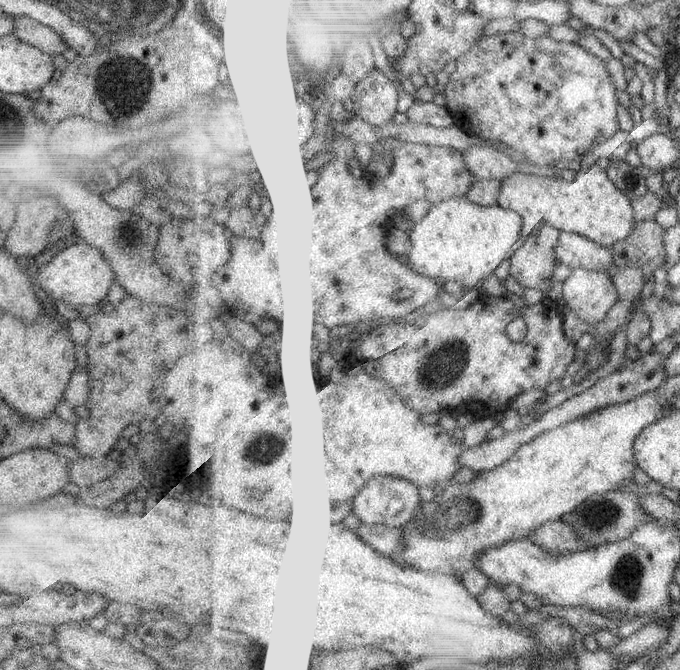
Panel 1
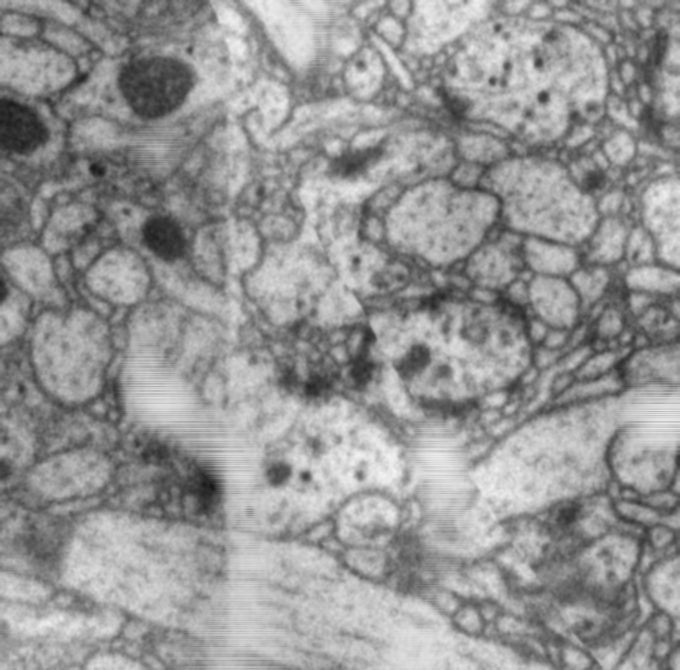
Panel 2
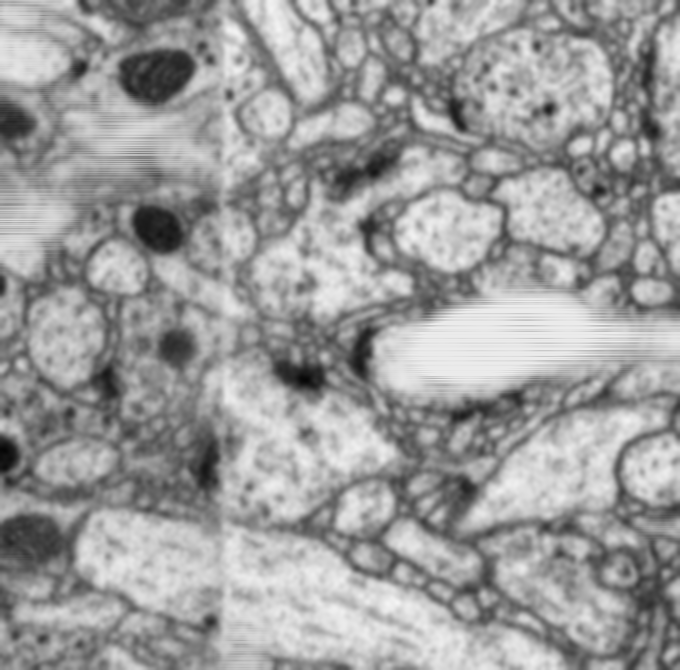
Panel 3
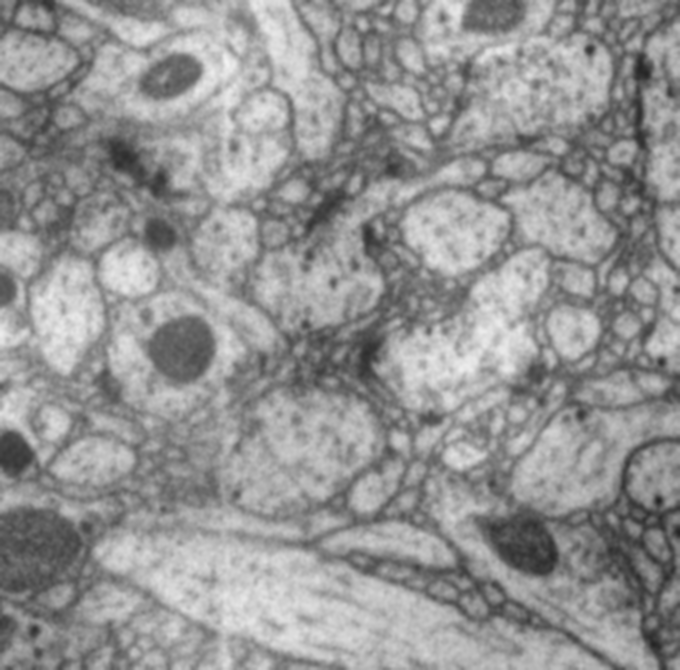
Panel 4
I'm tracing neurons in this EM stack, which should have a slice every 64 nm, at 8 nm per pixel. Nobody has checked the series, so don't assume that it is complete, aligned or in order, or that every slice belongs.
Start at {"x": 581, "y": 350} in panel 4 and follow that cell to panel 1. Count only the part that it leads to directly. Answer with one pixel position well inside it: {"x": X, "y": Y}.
{"x": 592, "y": 295}

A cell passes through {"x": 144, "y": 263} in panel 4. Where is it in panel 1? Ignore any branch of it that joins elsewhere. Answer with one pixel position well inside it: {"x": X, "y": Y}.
{"x": 78, "y": 274}

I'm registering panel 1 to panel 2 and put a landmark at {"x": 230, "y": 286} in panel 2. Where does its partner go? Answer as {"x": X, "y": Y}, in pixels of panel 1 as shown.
{"x": 202, "y": 286}

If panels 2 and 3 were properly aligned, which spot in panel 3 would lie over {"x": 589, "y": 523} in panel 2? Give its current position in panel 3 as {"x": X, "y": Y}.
{"x": 595, "y": 533}

